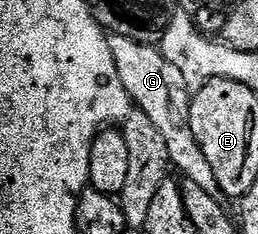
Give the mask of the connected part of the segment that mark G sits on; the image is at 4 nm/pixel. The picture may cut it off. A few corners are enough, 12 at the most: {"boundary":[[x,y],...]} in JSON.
{"boundary":[[109,36],[119,82],[170,165],[221,196],[191,134],[191,93],[160,47]]}

